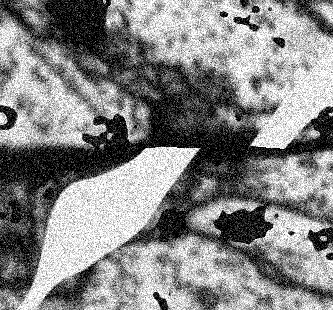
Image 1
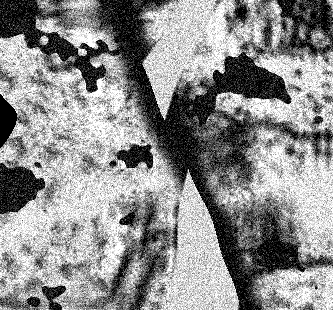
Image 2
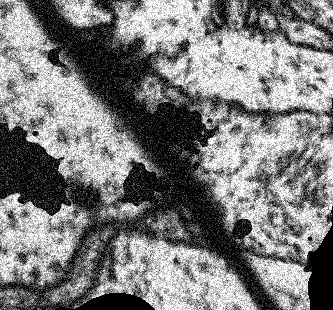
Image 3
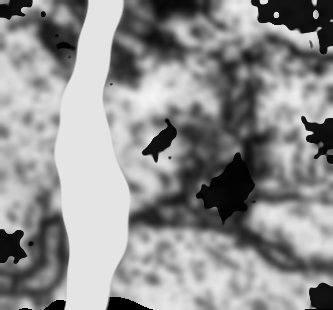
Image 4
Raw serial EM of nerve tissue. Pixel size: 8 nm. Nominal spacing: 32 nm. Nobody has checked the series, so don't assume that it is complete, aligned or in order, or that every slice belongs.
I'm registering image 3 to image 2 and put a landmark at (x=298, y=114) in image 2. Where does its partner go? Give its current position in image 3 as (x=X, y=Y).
(x=247, y=94)

